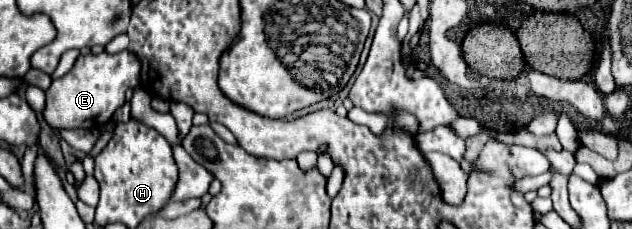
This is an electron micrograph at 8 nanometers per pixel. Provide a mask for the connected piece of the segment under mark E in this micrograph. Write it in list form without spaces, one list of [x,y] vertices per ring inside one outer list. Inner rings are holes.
[[[121,51],[115,55],[79,55],[73,69],[51,83],[47,89],[45,121],[57,129],[91,129],[111,121],[113,113],[125,103],[127,89],[139,85],[139,61],[131,51]]]

